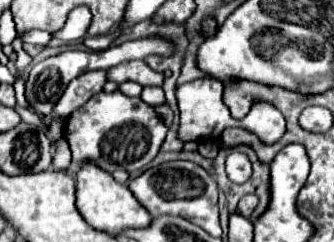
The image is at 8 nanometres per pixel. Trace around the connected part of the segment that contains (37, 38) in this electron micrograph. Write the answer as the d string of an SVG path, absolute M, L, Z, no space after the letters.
M31 30L19 35L23 43L30 43L38 46L47 46L52 40L50 33L40 30Z

